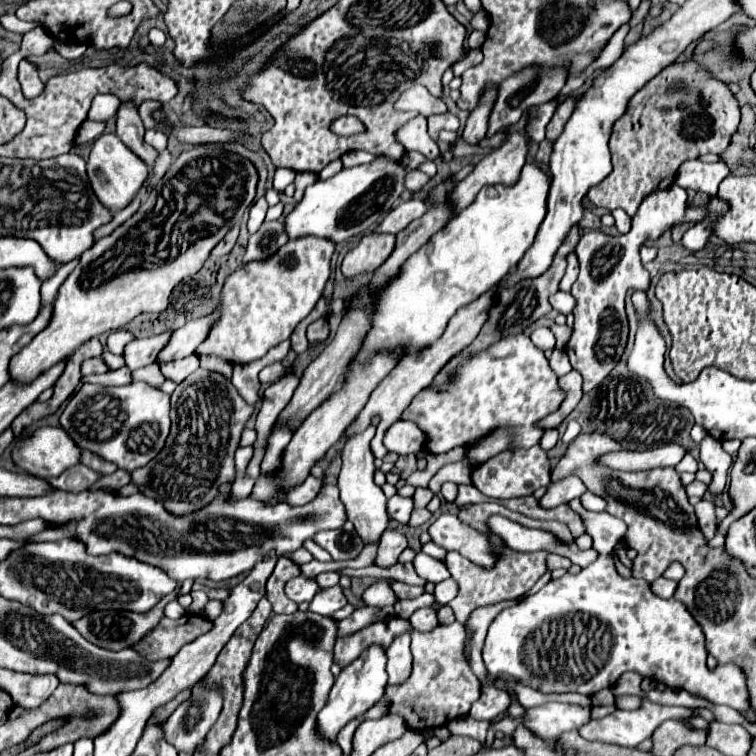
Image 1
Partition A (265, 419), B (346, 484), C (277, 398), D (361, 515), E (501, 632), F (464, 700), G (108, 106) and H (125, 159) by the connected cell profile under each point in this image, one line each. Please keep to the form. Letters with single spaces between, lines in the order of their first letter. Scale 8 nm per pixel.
A C
B D
E
F
G
H

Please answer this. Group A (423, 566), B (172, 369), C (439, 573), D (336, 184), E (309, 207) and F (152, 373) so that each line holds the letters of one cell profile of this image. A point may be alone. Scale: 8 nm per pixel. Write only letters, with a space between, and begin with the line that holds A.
A C
B
D E
F

